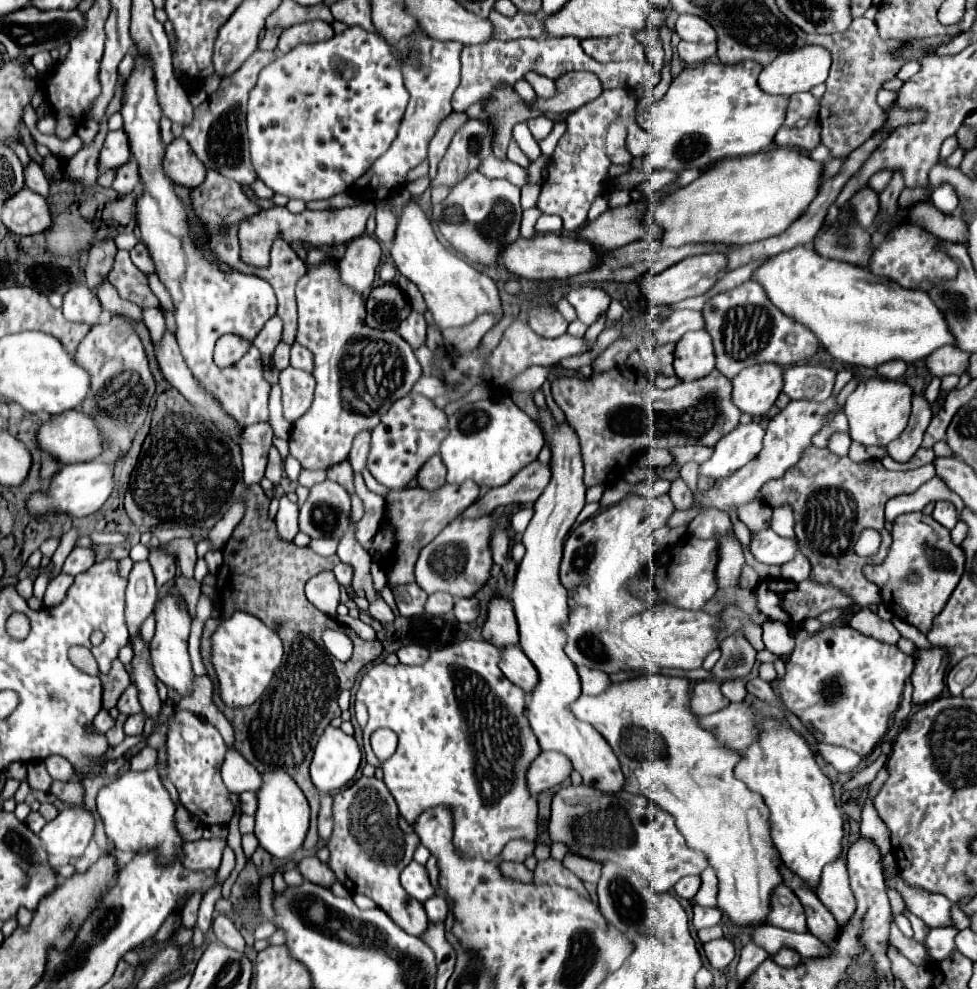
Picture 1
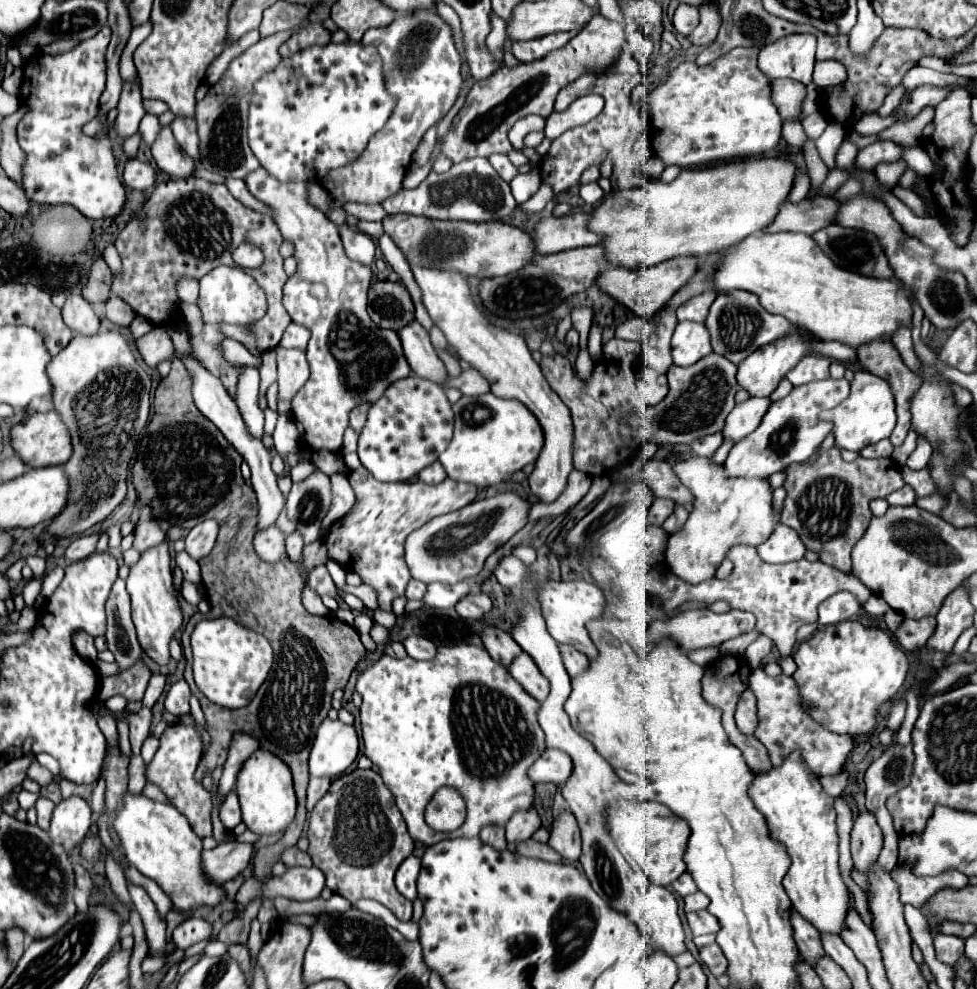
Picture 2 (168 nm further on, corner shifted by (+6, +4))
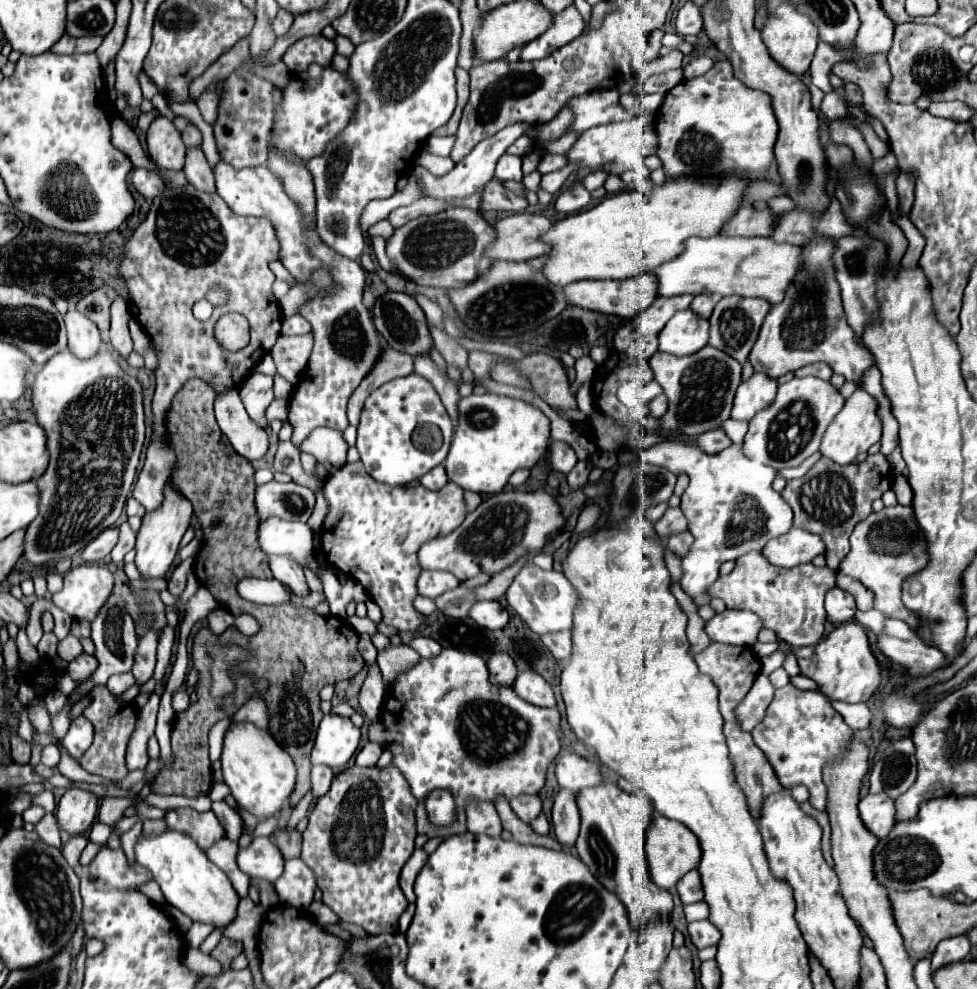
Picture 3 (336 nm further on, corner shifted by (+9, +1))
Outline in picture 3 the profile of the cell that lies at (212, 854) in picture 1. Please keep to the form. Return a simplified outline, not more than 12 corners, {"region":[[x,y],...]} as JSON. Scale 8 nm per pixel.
{"region":[[250,698],[234,716],[232,724],[252,722],[266,728],[266,706]]}

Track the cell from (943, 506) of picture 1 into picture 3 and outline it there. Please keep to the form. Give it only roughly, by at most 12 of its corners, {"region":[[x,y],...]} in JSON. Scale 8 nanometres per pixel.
{"region":[[902,474],[894,478],[892,490],[900,504],[912,506],[912,488]]}

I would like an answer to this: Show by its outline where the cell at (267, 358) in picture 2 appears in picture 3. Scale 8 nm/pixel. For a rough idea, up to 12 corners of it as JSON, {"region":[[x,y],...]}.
{"region":[[254,372],[240,394],[246,412],[266,428],[264,412],[274,400],[272,378]]}

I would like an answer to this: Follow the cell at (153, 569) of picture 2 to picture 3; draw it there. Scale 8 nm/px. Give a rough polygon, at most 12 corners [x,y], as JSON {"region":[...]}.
{"region":[[166,486],[136,536],[142,580],[164,578],[190,524],[190,502]]}

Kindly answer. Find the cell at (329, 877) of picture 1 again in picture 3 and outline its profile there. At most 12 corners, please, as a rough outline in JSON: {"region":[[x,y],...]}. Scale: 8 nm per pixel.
{"region":[[274,832],[276,846],[284,860],[300,858],[302,836],[292,832]]}

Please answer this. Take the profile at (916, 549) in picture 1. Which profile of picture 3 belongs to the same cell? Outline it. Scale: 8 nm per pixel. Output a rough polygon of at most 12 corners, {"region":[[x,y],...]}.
{"region":[[914,508],[872,512],[850,536],[840,574],[874,608],[912,628],[902,584],[930,556]]}

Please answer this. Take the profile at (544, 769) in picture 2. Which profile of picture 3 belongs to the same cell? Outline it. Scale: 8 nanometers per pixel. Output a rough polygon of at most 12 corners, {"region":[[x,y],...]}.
{"region":[[578,754],[556,758],[560,788],[580,790],[602,782],[600,768]]}

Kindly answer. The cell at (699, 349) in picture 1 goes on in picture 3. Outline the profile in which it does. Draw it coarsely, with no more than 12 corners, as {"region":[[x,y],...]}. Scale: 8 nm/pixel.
{"region":[[674,314],[660,334],[660,352],[690,356],[708,344],[708,320]]}

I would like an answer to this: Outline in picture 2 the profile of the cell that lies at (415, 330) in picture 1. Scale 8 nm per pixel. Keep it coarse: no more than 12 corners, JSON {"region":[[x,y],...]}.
{"region":[[417,321],[399,333],[419,377],[445,385],[449,375]]}

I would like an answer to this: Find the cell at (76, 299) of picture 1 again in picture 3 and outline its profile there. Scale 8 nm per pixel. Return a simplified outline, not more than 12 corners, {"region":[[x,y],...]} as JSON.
{"region":[[70,308],[64,316],[68,348],[90,358],[100,350],[100,330]]}

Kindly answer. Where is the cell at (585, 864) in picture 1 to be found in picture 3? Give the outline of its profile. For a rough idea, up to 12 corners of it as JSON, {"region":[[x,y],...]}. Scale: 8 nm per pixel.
{"region":[[560,790],[552,826],[562,846],[572,846],[580,830],[574,792]]}

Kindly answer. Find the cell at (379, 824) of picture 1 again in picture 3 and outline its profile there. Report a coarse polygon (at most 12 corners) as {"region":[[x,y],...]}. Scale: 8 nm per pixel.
{"region":[[394,766],[346,768],[308,816],[324,904],[398,932],[414,808]]}

